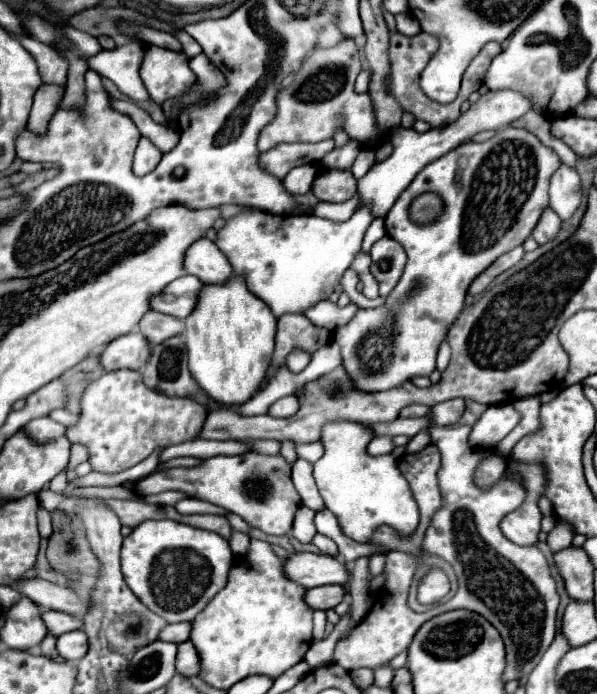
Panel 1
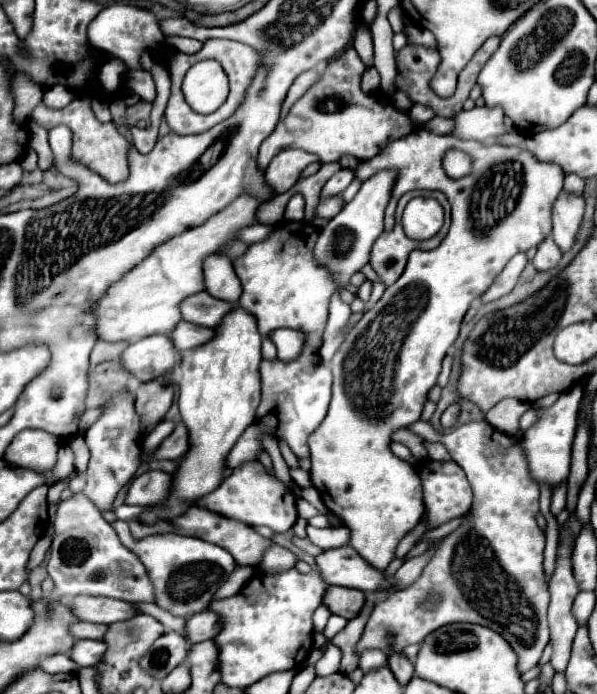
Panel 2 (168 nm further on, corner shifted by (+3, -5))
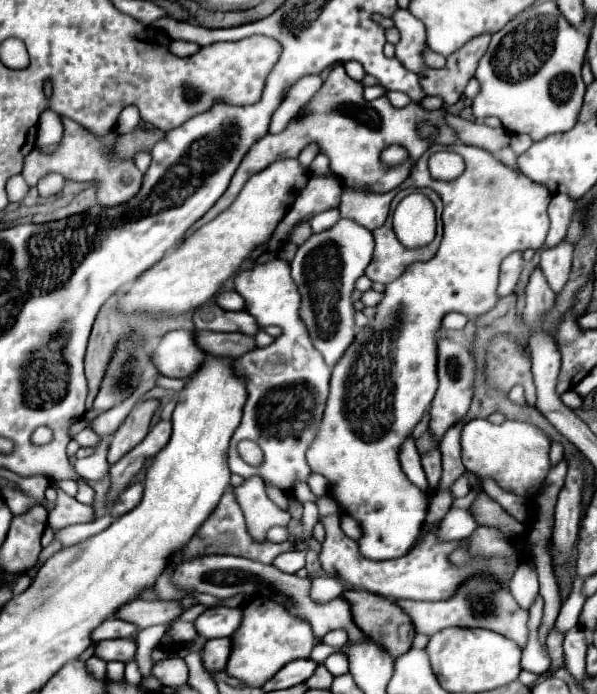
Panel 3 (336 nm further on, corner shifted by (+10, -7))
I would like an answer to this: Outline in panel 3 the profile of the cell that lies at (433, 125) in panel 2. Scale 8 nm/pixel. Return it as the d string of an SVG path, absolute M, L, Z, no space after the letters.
M448 115L448 121L452 125L452 129L458 133L462 143L468 145L478 145L480 149L486 149L490 153L498 153L500 149L508 147L510 143L510 133L506 129L492 129L484 123L472 123L466 119L460 119L456 115Z

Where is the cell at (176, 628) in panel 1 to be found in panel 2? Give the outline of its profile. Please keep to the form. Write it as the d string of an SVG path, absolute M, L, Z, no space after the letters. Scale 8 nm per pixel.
M211 611L197 613L197 617L189 617L185 623L185 637L189 643L199 643L213 639L215 633L219 631L219 617Z

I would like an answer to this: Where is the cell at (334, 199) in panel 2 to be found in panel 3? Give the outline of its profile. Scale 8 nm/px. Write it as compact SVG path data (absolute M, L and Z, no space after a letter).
M300 223L300 225L292 231L290 241L292 241L294 245L298 245L298 247L300 247L300 245L310 237L310 235L312 235L312 229L308 227L308 223Z

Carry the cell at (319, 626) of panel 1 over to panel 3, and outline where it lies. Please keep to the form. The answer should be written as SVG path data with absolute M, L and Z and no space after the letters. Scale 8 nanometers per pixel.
M320 575L312 579L312 595L322 603L326 603L326 599L334 599L342 595L342 591L344 591L344 585L334 575Z

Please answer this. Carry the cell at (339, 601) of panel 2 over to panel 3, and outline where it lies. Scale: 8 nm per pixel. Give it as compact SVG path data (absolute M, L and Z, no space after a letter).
M358 589L344 591L344 597L352 603L354 623L362 629L362 633L370 635L370 639L374 639L378 645L386 647L392 657L398 657L398 655L406 653L412 647L412 641L416 637L414 625L412 625L408 613L396 601L390 601L382 595L370 593L370 591L358 591Z

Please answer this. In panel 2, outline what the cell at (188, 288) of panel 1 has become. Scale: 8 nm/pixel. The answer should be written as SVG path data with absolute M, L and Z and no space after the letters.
M199 291L199 293L185 297L181 301L179 309L181 309L181 317L185 321L195 323L195 325L215 327L223 319L223 315L233 309L233 303L215 299L207 291Z

